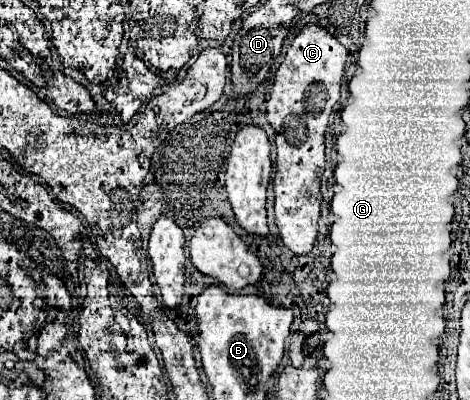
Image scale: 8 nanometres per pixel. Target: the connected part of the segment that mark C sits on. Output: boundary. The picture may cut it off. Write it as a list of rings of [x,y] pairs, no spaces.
[[[305,25],[285,53],[267,101],[267,121],[275,131],[277,147],[277,173],[273,179],[275,223],[285,247],[295,255],[309,253],[317,237],[321,209],[319,183],[325,169],[325,129],[339,101],[345,61],[347,51],[331,33],[317,25]]]

